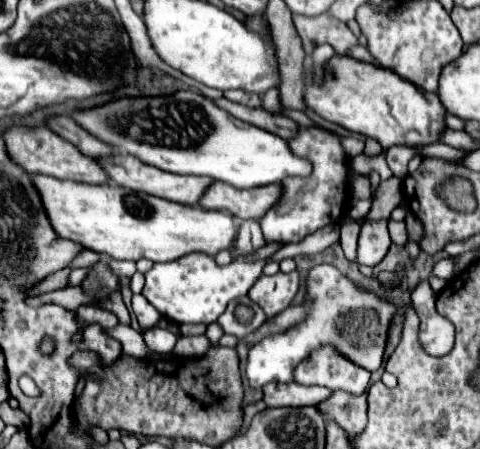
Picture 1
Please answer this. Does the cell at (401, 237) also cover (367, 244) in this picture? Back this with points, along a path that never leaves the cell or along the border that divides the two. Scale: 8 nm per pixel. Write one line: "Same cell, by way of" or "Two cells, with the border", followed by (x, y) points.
Two cells, with the border (390, 220), (390, 222), (388, 223), (388, 229), (391, 240), (393, 240), (393, 243)

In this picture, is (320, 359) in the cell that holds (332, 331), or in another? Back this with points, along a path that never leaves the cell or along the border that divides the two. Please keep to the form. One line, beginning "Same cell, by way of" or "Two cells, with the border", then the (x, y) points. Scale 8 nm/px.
Two cells, with the border (301, 361), (306, 360), (310, 353), (324, 348), (326, 345), (330, 345), (331, 348), (336, 349), (343, 356)

